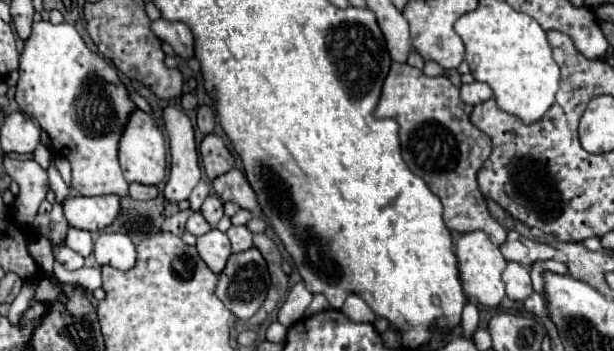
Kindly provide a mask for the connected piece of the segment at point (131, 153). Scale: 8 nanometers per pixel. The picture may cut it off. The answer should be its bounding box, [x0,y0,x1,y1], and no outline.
[118,109,166,185]

